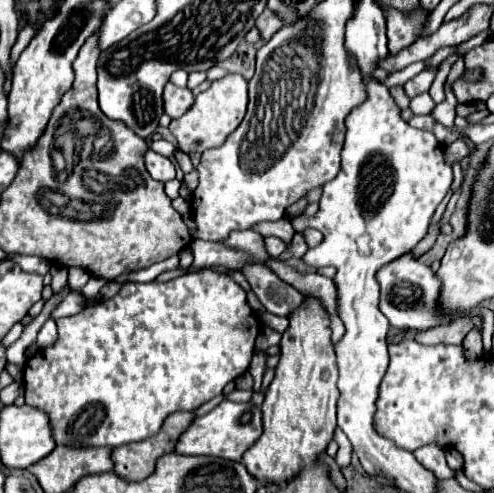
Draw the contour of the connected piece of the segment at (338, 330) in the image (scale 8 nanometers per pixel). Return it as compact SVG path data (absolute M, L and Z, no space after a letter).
M328 314L330 318L330 328L332 330L332 341L340 342L346 334L346 328L344 328L344 322L337 316L333 314Z

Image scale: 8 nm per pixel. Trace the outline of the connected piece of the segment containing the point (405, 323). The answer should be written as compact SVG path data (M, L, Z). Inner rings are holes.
M412 252L400 256L398 260L392 260L390 264L384 264L378 274L378 284L380 284L380 308L382 314L386 314L386 318L390 320L390 324L394 328L400 330L428 330L434 328L438 324L448 324L448 322L440 322L436 318L438 308L436 308L436 298L438 298L438 278L434 276L434 272L418 262Z

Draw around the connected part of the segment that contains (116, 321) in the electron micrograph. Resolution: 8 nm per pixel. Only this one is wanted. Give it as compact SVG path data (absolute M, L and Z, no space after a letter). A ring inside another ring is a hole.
M202 270L196 274L182 274L170 282L148 282L148 284L138 284L138 282L128 282L122 286L122 290L108 300L100 300L94 306L86 306L82 312L66 318L58 318L58 342L50 348L34 352L26 366L24 366L24 384L26 384L26 404L32 408L38 408L50 416L50 428L52 428L52 438L58 446L70 446L70 448L96 448L96 446L108 446L116 448L122 444L132 444L140 442L144 438L150 438L158 432L162 426L162 420L180 410L196 410L200 404L208 402L210 398L222 394L224 386L238 376L242 376L254 356L254 342L260 332L260 320L254 316L252 308L246 302L246 292L242 286L238 286L230 276L218 274L214 270Z

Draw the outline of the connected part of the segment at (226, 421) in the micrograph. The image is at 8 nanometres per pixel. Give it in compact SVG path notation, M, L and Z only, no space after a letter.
M222 400L214 410L206 416L194 418L192 424L180 434L176 442L176 454L184 456L218 456L226 460L240 462L244 452L262 436L262 412L254 404L238 404L230 400Z

